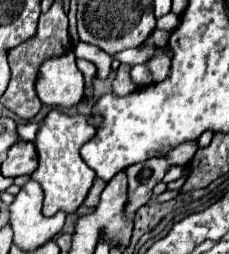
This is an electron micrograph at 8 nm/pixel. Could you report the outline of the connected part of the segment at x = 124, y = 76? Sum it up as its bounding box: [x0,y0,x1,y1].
[112,64,136,96]

